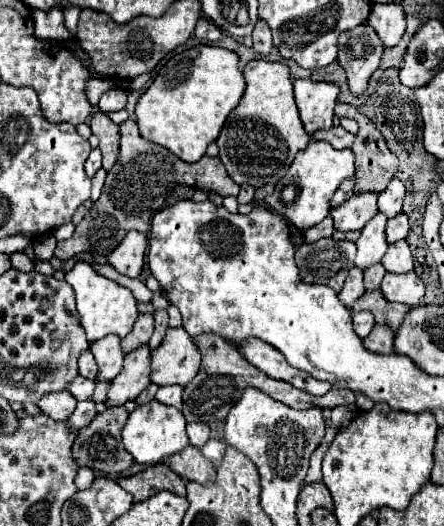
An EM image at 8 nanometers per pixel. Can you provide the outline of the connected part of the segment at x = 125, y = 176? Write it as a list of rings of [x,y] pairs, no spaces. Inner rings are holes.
[[[131,119],[125,121],[121,125],[121,153],[115,167],[107,173],[99,201],[93,203],[85,219],[75,227],[75,241],[57,243],[55,257],[59,257],[61,261],[79,253],[93,253],[95,257],[99,255],[107,257],[131,229],[141,233],[149,231],[151,217],[163,207],[167,195],[177,185],[191,185],[197,189],[215,191],[223,197],[239,193],[239,185],[227,175],[219,157],[205,155],[197,163],[185,163],[165,147],[145,141],[135,121]]]

